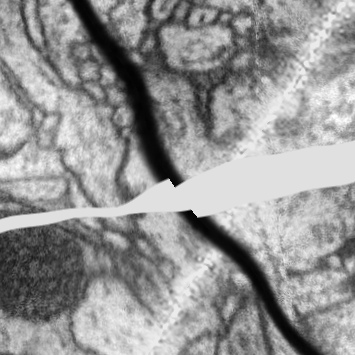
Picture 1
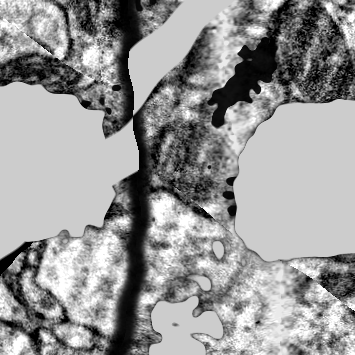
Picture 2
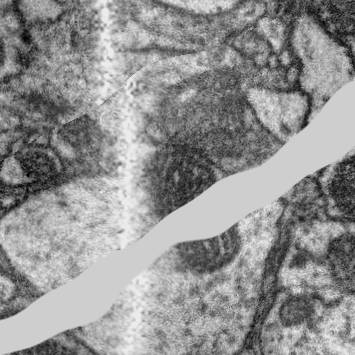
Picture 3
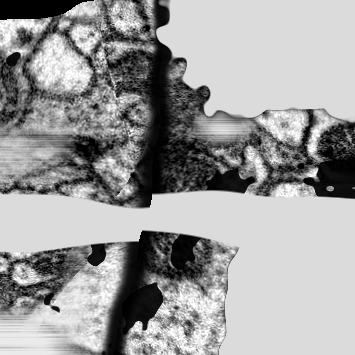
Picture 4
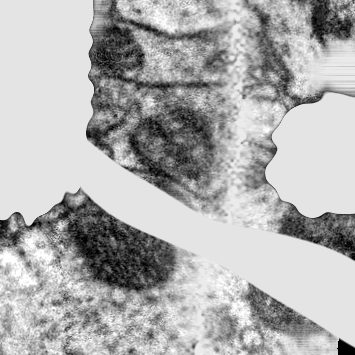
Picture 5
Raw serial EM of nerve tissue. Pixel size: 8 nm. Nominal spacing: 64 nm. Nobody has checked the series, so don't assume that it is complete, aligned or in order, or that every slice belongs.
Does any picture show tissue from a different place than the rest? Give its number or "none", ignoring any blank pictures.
1

